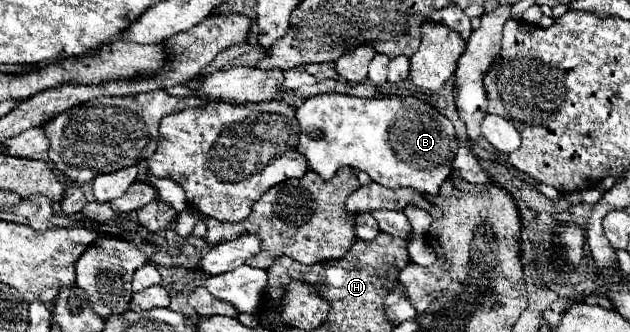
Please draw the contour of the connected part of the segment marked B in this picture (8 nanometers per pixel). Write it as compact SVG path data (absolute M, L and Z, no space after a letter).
M327 93L305 99L297 107L295 117L301 129L297 151L307 157L311 171L319 173L325 181L339 167L347 165L367 173L383 187L411 187L419 193L435 195L451 175L451 159L457 153L453 123L415 97L361 99Z

